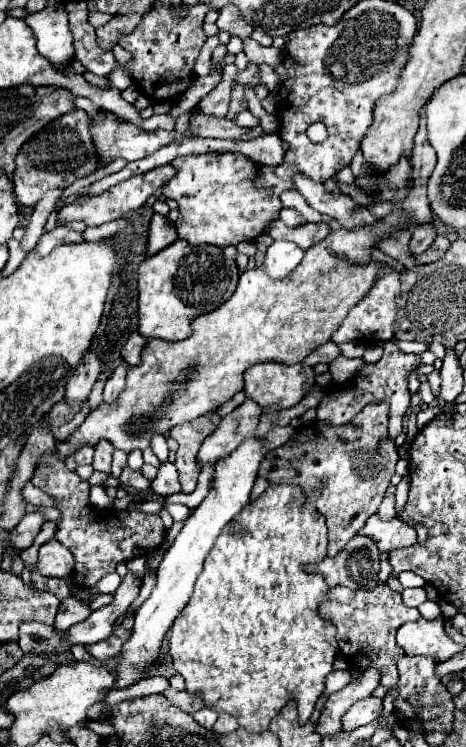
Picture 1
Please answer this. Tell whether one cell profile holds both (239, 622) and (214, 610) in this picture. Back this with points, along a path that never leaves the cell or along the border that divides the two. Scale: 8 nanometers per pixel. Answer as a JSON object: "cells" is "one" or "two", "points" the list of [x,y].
{"cells":"one","points":[[224,620]]}

